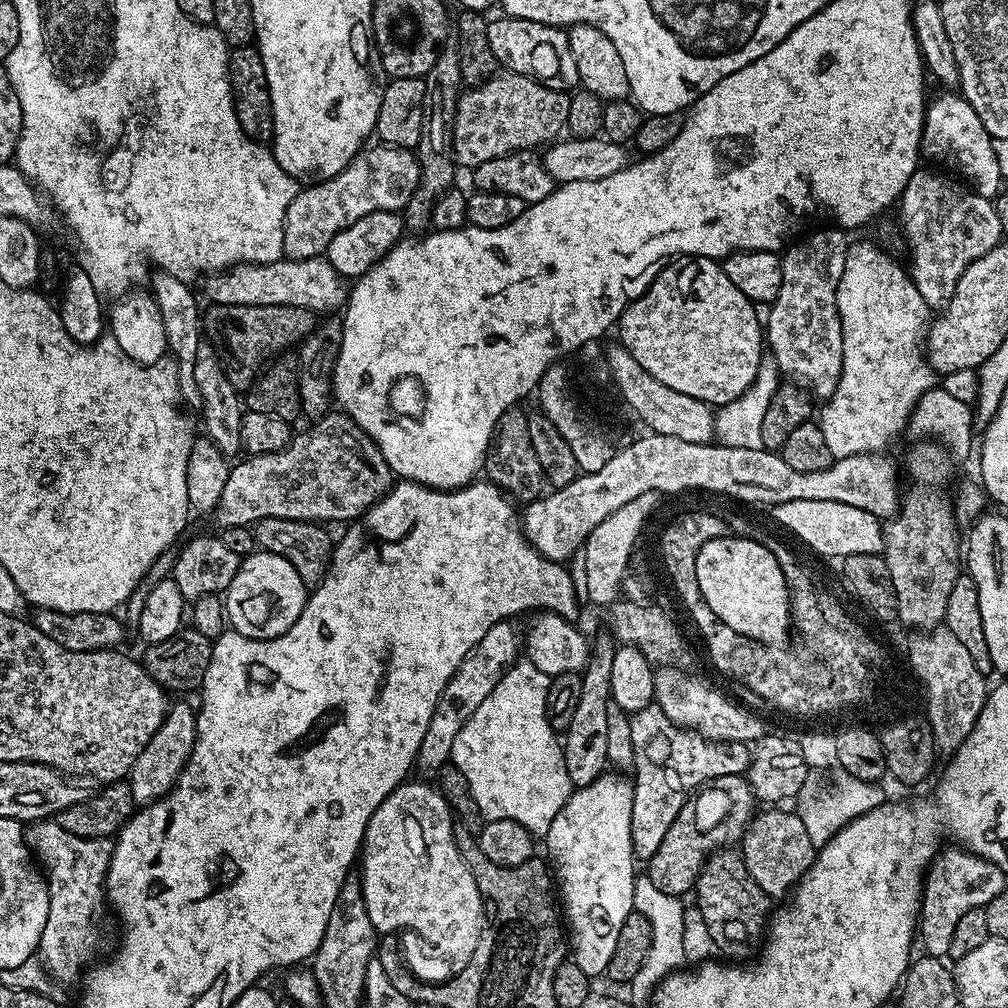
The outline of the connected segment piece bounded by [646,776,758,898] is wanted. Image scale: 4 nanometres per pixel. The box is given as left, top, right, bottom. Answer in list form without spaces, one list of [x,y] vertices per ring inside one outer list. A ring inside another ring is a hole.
[[[723,776],[709,780],[696,789],[678,810],[678,818],[670,822],[662,846],[646,861],[646,874],[662,894],[687,897],[696,886],[704,863],[714,852],[735,845],[748,829],[748,823],[757,811],[758,801],[744,776]]]

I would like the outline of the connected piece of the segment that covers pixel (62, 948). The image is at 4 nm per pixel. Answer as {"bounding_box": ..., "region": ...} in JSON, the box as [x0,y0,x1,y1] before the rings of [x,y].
{"bounding_box":[26,818,113,984],"region":[[[52,818],[29,823],[26,839],[29,849],[46,873],[50,894],[50,914],[46,914],[38,960],[44,963],[45,970],[58,983],[72,984],[76,979],[77,983],[82,976],[82,971],[79,971],[84,967],[87,969],[97,959],[100,919],[104,916],[104,908],[106,912],[104,880],[108,877],[113,841],[78,838],[78,834],[62,830],[62,826],[58,826]]]}

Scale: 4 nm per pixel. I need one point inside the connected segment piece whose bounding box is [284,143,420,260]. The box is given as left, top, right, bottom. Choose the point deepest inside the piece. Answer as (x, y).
(383, 179)

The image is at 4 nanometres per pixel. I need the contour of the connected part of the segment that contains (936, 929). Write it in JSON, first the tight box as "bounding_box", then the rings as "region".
{"bounding_box":[918,846,1006,956],"region":[[[944,846],[936,854],[936,859],[928,866],[924,878],[924,891],[920,898],[920,915],[918,917],[918,944],[929,956],[948,956],[950,941],[962,914],[966,910],[984,908],[992,898],[1006,888],[1006,874],[994,862],[981,856],[975,856],[967,848]]]}

